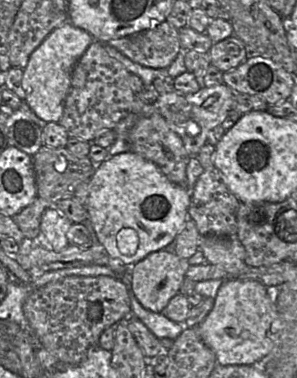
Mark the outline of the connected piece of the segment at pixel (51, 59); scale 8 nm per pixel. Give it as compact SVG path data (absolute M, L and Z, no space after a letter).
M66 21L50 32L30 55L23 69L24 100L40 119L46 122L59 122L70 88L73 67L93 41L94 38L86 30Z

